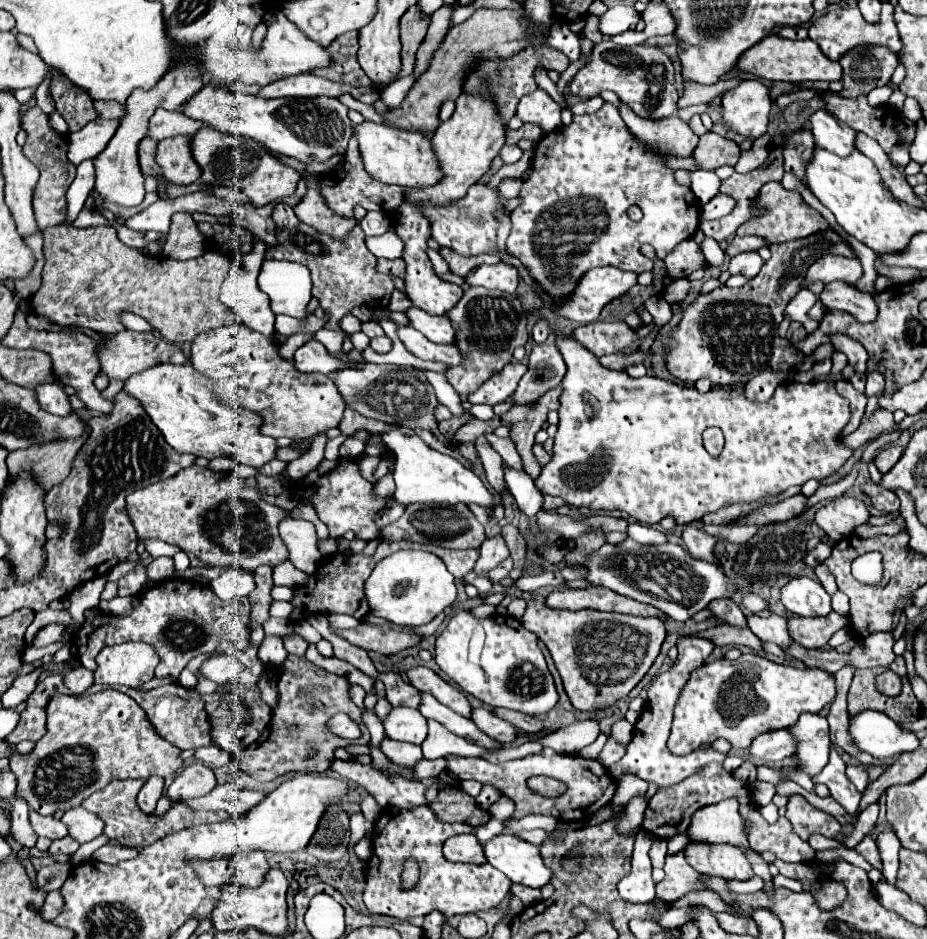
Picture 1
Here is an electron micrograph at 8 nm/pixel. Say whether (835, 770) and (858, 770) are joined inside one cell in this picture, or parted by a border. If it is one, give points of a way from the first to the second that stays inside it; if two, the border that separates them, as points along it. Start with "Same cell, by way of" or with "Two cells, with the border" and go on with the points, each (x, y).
Two cells, with the border (847, 762), (846, 775), (849, 777), (849, 780), (857, 787), (857, 790), (859, 790), (859, 792), (862, 793)

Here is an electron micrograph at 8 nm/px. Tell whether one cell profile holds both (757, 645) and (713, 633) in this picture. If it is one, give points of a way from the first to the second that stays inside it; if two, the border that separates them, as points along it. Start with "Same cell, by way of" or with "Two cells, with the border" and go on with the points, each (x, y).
Same cell, by way of (727, 637)

